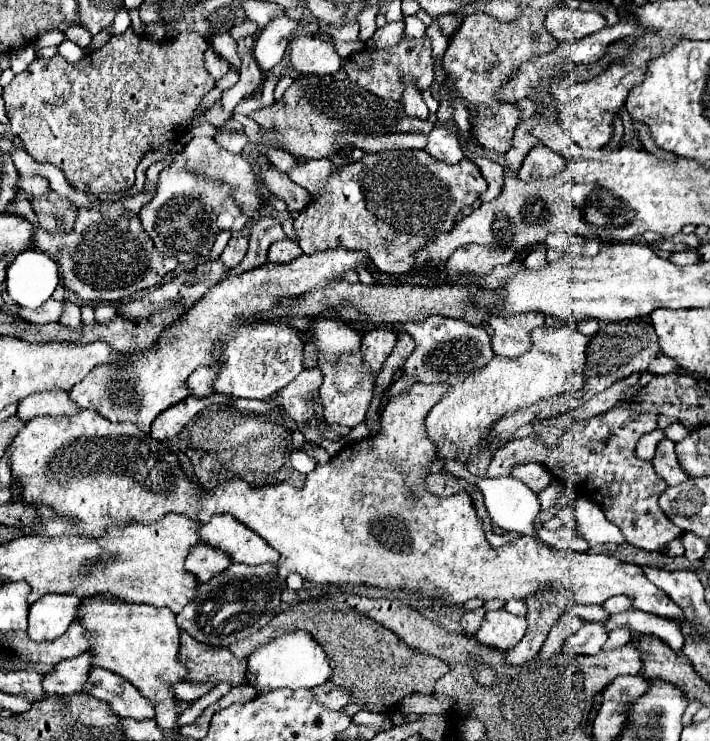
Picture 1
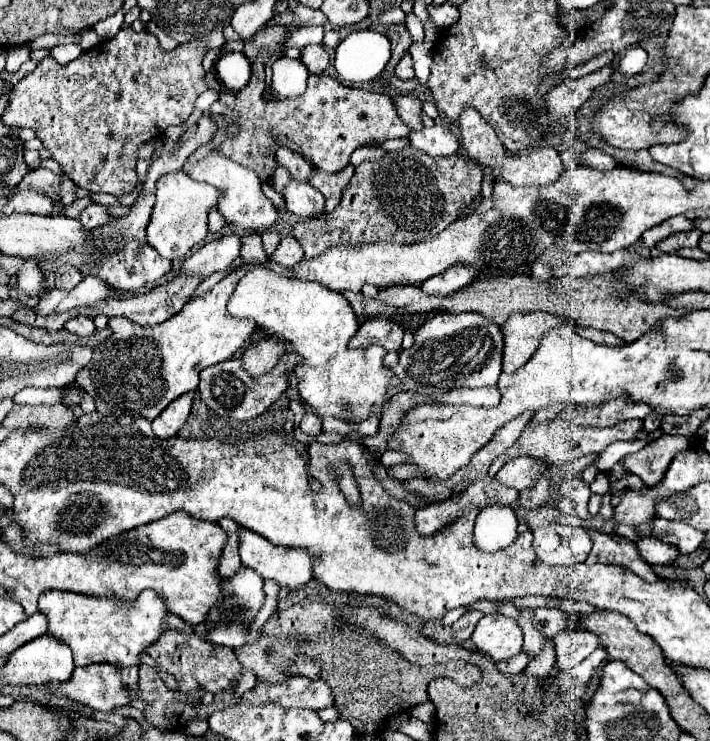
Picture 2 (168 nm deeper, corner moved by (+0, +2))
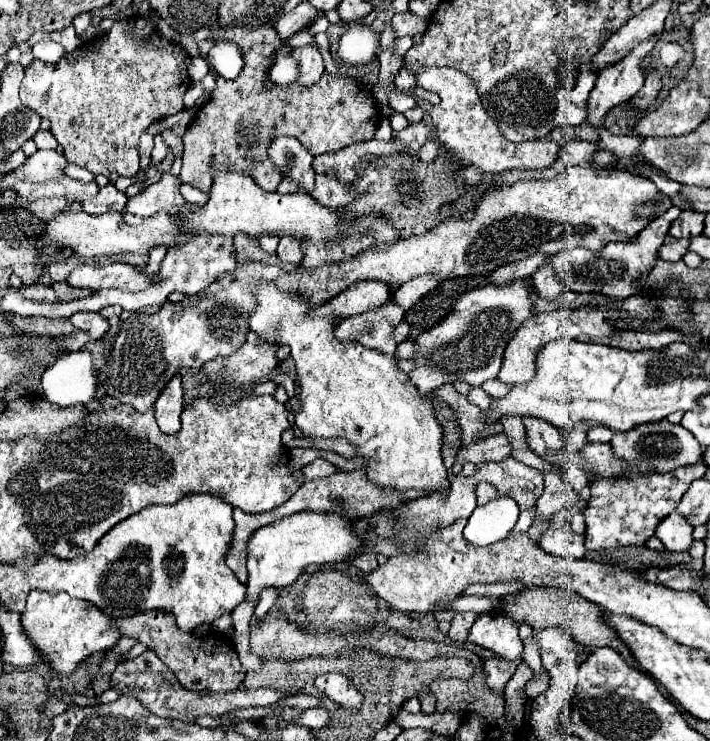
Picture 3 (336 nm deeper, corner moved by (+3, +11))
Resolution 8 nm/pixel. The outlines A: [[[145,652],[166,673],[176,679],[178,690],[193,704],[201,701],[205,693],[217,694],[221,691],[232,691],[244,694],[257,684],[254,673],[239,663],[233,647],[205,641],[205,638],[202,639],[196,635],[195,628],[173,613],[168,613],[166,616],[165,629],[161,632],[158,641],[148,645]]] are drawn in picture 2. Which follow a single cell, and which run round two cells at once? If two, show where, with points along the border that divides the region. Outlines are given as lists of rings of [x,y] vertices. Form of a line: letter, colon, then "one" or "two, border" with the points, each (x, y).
A: one

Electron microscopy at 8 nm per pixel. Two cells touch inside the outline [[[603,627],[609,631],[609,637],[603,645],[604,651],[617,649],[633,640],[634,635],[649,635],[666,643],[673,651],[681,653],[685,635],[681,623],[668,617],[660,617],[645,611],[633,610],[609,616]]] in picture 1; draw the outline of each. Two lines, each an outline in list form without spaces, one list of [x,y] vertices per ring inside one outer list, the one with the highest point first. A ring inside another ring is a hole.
[[[633,610],[630,612],[622,612],[620,614],[613,614],[609,616],[609,619],[606,622],[603,622],[603,627],[606,628],[606,631],[613,631],[613,629],[618,629],[619,627],[630,627],[634,635],[649,635],[656,637],[666,643],[668,647],[673,649],[673,651],[681,653],[685,642],[685,635],[681,630],[681,623],[675,621],[675,619],[670,619],[668,617],[660,617],[660,615],[653,615],[645,611]]]
[[[624,626],[613,629],[613,631],[609,632],[609,637],[607,642],[603,645],[603,650],[609,651],[617,649],[617,647],[621,647],[622,645],[626,645],[630,640],[633,640],[633,636],[634,633],[630,627]]]

